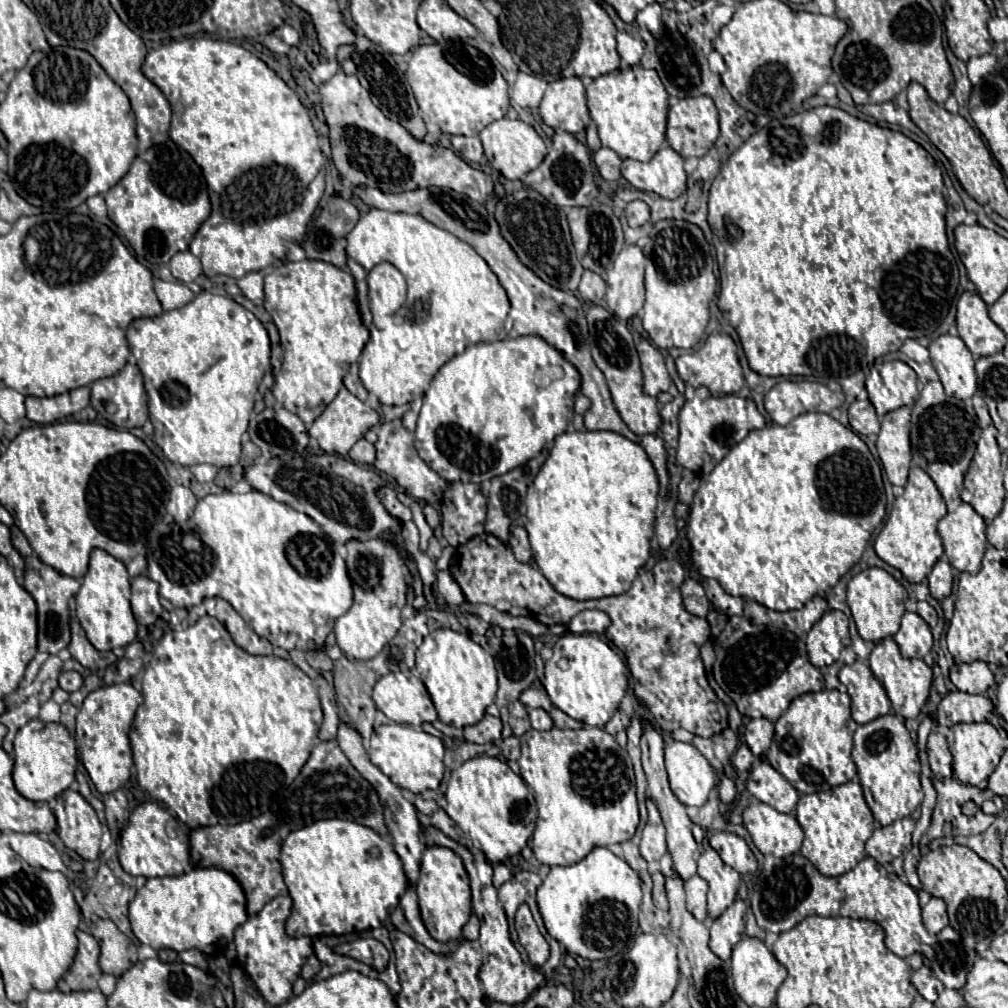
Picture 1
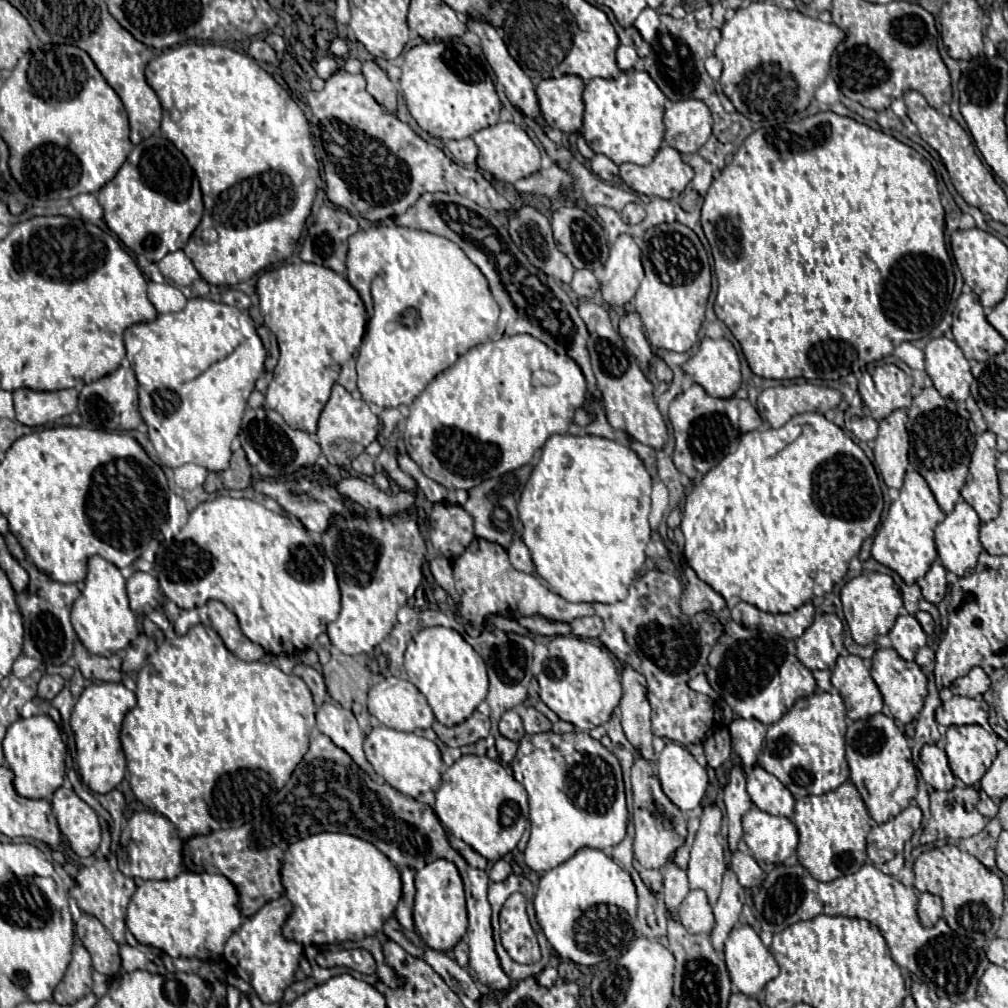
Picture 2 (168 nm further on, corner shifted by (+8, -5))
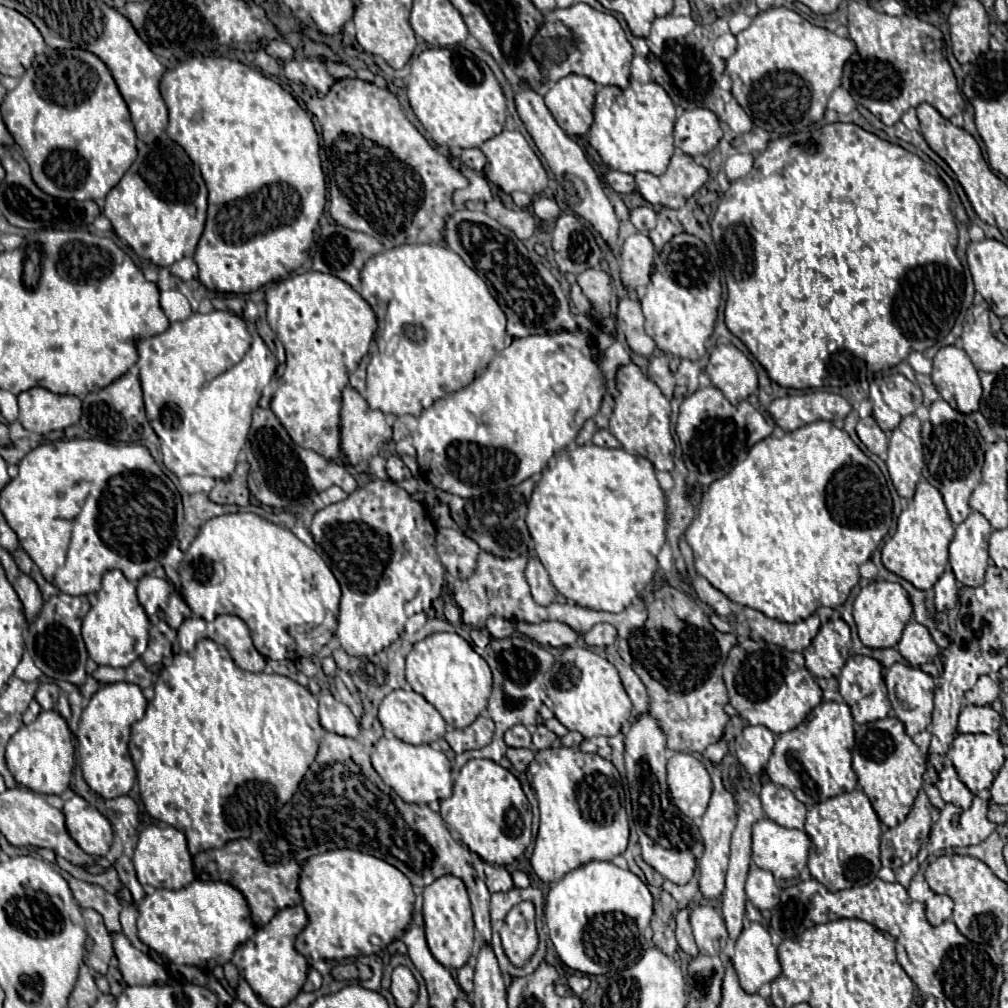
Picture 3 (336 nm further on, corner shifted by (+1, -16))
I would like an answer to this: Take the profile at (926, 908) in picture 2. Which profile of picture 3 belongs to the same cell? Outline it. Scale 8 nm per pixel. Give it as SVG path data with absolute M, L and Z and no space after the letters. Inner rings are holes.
M934 896L926 902L926 918L932 926L940 926L942 922L952 918L952 906L954 902L950 896Z

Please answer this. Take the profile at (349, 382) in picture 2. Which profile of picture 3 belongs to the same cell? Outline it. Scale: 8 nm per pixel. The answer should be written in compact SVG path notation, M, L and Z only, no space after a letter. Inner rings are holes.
M368 356L360 362L358 370L350 374L350 386L352 386L354 390L358 390L362 396L364 396L364 392L366 392L366 386L364 386L364 378L366 378L366 362L368 362Z

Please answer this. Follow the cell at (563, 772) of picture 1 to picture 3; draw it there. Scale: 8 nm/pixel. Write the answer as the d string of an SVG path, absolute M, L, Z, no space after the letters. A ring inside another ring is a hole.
M566 746L536 750L534 760L526 770L526 780L536 792L536 800L540 806L540 830L530 864L542 882L548 884L556 882L566 872L590 860L612 860L614 856L624 854L628 846L628 816L620 804L622 778L610 760L604 760L598 754L582 752L580 748L566 748Z

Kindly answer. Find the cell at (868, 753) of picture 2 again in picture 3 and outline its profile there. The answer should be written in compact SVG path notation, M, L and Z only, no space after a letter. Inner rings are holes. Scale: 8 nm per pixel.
M882 718L872 724L856 724L856 746L852 752L852 768L858 774L858 784L866 792L880 822L888 828L898 826L910 812L926 772L926 760L912 738L904 732L898 718Z

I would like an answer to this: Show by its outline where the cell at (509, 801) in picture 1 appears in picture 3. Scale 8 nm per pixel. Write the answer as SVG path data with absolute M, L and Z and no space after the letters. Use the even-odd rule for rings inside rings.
M468 760L460 770L458 778L454 780L454 794L450 800L440 802L440 816L446 822L448 830L458 832L462 844L466 844L472 852L476 852L482 860L498 866L512 864L518 856L524 854L526 846L530 844L530 828L532 828L532 810L528 798L518 782L518 778L498 766L492 760Z

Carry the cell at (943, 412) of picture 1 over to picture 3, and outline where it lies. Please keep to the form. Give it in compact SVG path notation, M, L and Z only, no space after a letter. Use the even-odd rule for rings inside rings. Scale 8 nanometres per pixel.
M938 398L936 402L930 404L930 418L922 424L922 444L924 444L924 470L922 476L940 490L944 504L948 508L948 514L952 518L954 524L960 524L962 520L968 518L968 514L972 512L972 508L968 506L968 498L972 494L972 490L980 484L980 468L984 464L984 454L978 446L978 432L976 432L976 424L970 418L970 424L966 420L966 416L958 410L954 410L946 400Z

